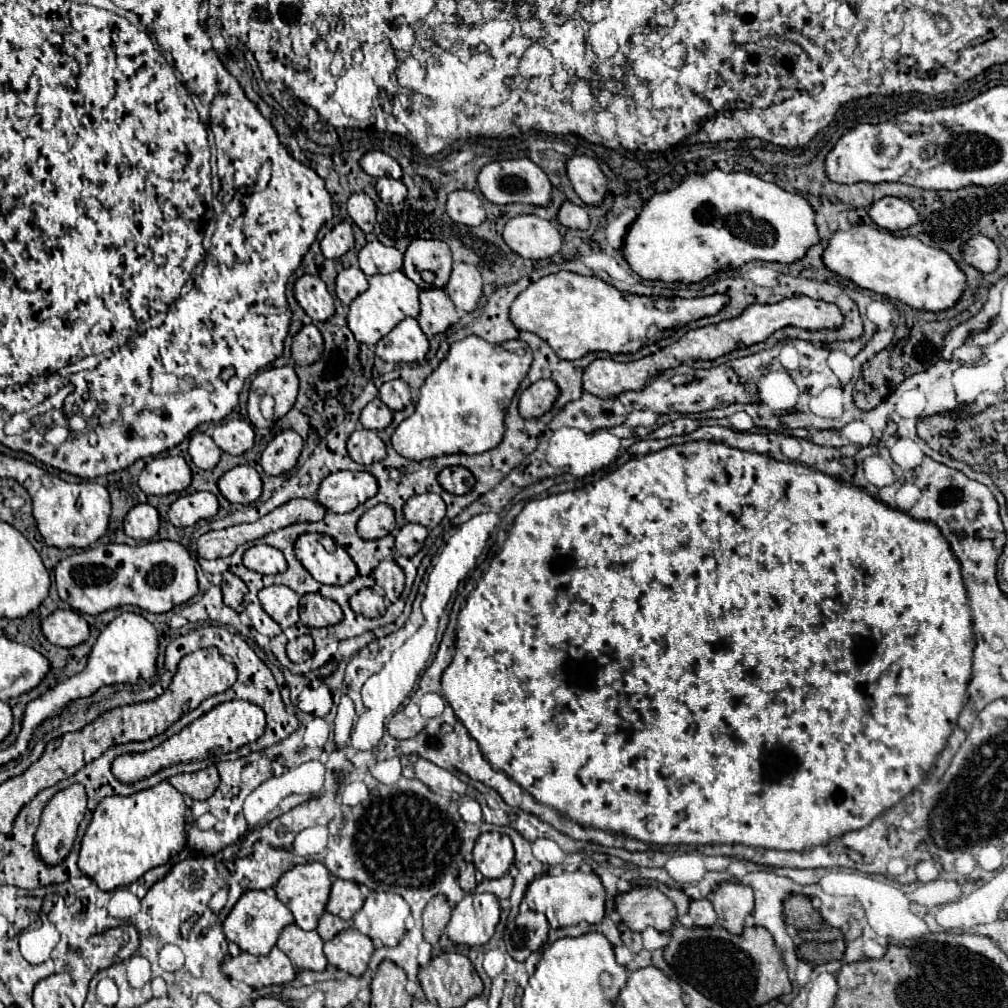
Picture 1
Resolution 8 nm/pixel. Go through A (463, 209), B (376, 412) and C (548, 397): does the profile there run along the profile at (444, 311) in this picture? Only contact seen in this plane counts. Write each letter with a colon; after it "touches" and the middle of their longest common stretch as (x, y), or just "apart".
A: apart
B: apart
C: apart

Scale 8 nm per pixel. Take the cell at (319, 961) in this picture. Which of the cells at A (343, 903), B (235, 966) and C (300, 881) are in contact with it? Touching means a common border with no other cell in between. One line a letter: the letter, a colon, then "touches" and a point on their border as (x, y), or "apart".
A: apart
B: touches (287, 956)
C: touches (303, 928)

